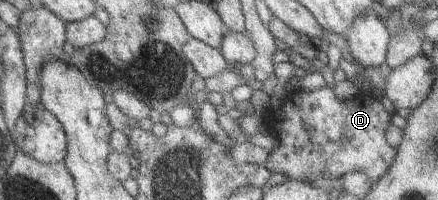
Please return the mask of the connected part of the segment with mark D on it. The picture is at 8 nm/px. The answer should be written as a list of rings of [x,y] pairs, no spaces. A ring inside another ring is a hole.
[[[328,86],[311,91],[298,89],[287,92],[279,107],[265,109],[260,116],[263,127],[275,135],[279,143],[267,152],[263,165],[271,173],[284,173],[287,179],[309,184],[315,177],[338,178],[348,172],[362,172],[374,182],[390,167],[395,154],[395,148],[384,140],[384,131],[390,123],[391,115],[370,92],[359,91],[352,99],[338,101]],[[342,136],[347,137],[344,144],[339,141]]]

